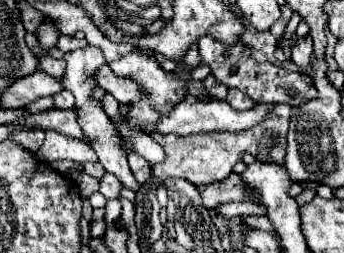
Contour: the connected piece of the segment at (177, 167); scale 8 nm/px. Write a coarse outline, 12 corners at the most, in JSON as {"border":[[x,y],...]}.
{"border":[[259,125],[189,137],[155,133],[167,161],[153,177],[217,183],[241,153],[255,153]]}

